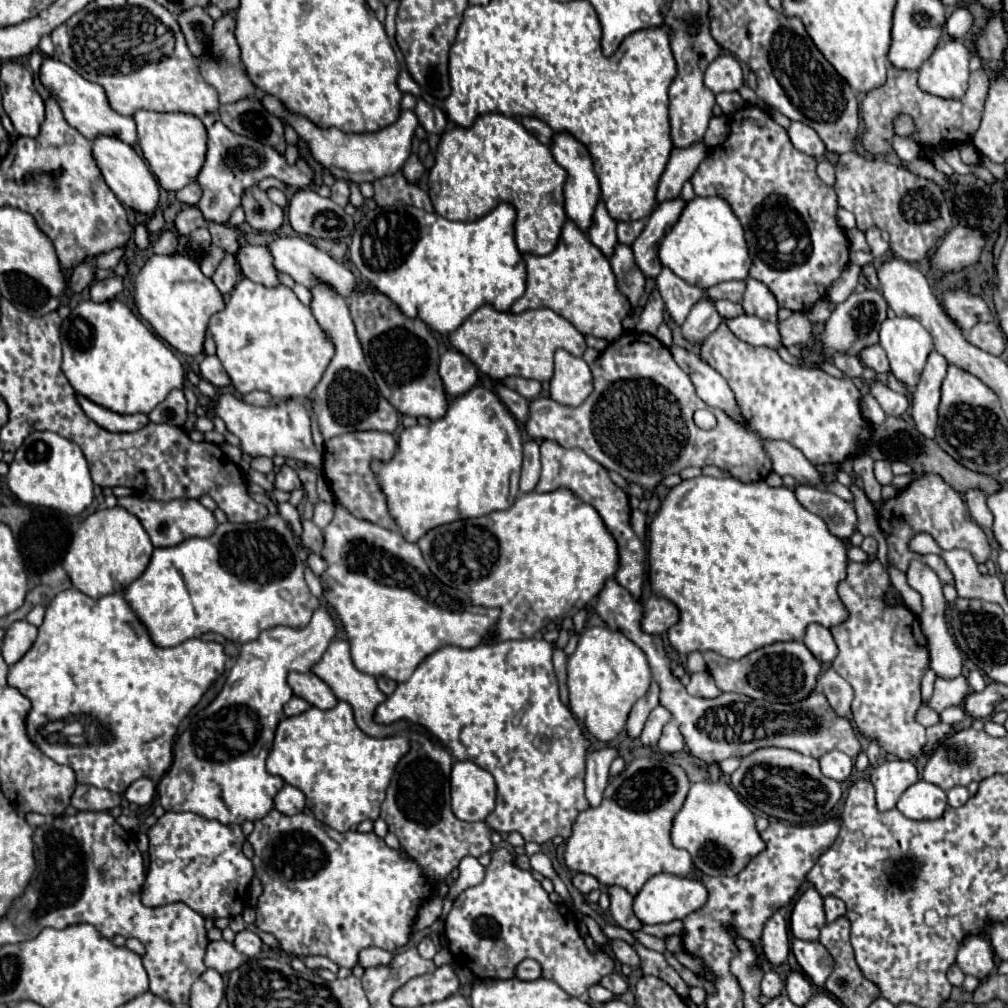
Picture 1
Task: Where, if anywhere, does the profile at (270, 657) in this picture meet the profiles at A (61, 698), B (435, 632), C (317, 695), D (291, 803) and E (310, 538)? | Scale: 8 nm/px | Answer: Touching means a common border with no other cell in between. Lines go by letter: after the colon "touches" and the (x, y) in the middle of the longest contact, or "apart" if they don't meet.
A: touches (171, 761)
B: touches (331, 611)
C: touches (287, 676)
D: touches (275, 795)
E: apart

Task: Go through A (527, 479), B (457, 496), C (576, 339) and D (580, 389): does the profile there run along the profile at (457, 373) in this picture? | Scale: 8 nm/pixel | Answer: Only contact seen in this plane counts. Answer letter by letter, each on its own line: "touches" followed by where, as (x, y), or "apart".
A: apart
B: touches (465, 392)
C: touches (467, 357)
D: apart

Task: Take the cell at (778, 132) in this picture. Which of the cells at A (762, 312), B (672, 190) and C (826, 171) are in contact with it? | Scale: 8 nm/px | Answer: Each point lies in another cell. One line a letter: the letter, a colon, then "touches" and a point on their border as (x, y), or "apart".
A: touches (767, 289)
B: touches (699, 164)
C: touches (819, 178)

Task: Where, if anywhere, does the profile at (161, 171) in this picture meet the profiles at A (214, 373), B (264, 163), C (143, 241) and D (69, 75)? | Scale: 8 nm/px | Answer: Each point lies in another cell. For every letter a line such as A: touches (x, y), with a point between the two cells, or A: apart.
A: apart
B: touches (205, 154)
C: apart
D: touches (136, 129)

